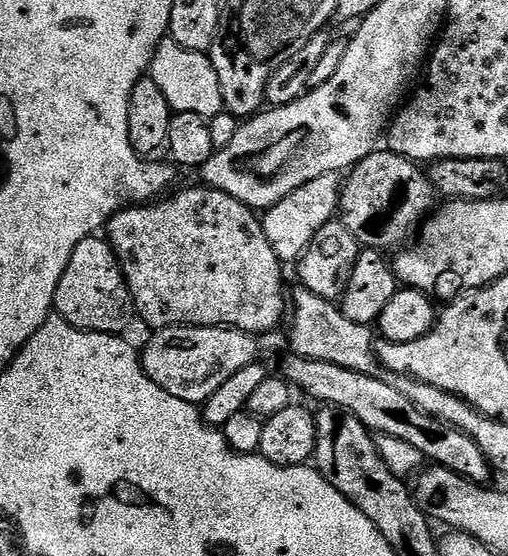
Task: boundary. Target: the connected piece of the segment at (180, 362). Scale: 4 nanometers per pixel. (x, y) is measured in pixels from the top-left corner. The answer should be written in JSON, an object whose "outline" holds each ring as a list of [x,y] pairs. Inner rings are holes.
{"outline":[[[176,326],[161,328],[144,348],[141,348],[143,373],[161,390],[169,390],[173,398],[181,398],[196,406],[209,399],[224,382],[229,382],[237,370],[256,363],[259,344],[254,335],[236,328],[192,328]]]}

